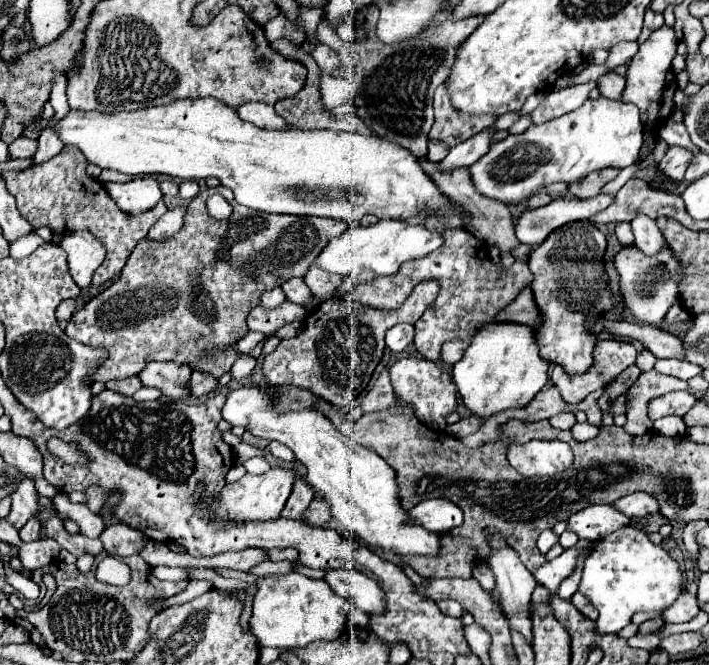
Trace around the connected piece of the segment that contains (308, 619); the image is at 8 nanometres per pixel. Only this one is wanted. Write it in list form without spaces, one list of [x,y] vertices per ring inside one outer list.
[[[216,568],[214,571],[224,578],[241,579],[257,587],[249,625],[261,647],[291,649],[305,647],[313,641],[335,641],[347,627],[347,617],[353,609],[351,603],[333,593],[331,587],[321,579],[309,579],[301,573],[257,577],[253,573],[227,568]]]

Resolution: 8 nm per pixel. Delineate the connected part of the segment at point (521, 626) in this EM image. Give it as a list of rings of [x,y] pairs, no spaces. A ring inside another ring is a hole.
[[[493,537],[493,553],[489,553],[489,557],[485,561],[491,567],[491,571],[495,573],[495,585],[497,585],[495,591],[499,591],[499,603],[505,609],[511,629],[519,631],[531,645],[533,631],[531,631],[529,601],[531,601],[531,593],[535,589],[535,579],[533,579],[531,571],[525,569],[525,565],[521,565],[521,559],[517,557],[517,553],[513,553],[513,549],[509,549],[505,545],[505,541],[501,541],[501,537]]]

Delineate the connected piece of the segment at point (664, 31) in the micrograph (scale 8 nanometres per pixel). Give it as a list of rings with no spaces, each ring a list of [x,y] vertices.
[[[663,25],[651,33],[651,37],[639,47],[637,55],[629,63],[627,87],[625,87],[623,101],[635,103],[641,109],[641,121],[645,123],[647,129],[657,127],[661,121],[665,121],[675,107],[673,93],[677,89],[677,83],[675,83],[675,77],[671,71],[671,61],[675,57],[675,49],[677,49],[675,31],[667,25]]]

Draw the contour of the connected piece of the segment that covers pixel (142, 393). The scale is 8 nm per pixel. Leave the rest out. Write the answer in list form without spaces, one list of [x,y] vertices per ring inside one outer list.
[[[141,387],[135,395],[133,395],[133,399],[137,399],[137,401],[155,401],[155,399],[159,399],[161,397],[161,391],[159,389],[151,389],[151,387]]]

